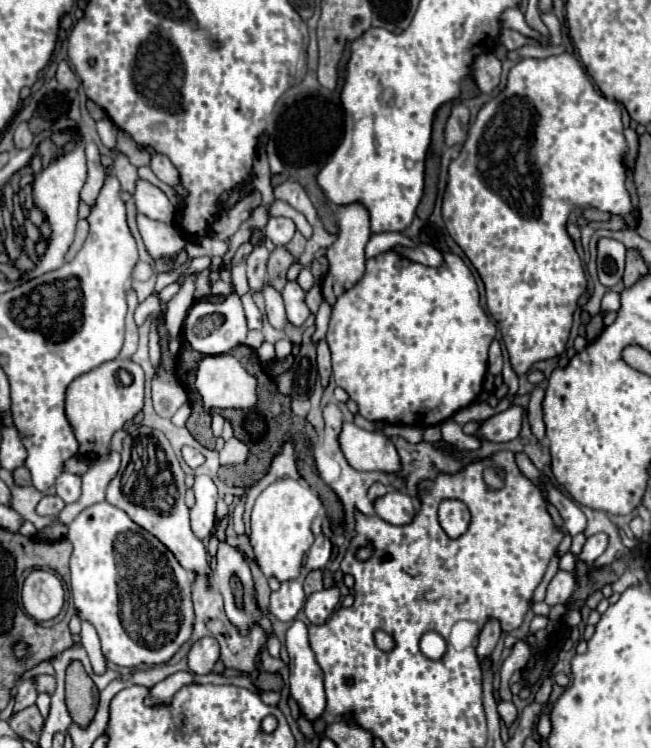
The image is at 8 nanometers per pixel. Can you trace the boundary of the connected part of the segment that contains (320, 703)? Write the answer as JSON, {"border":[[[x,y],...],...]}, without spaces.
{"border":[[[295,620],[287,630],[287,652],[289,652],[289,696],[297,702],[303,718],[315,722],[325,710],[323,674],[315,662],[315,654],[307,640],[307,626]]]}

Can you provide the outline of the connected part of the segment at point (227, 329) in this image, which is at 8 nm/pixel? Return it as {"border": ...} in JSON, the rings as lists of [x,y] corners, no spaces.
{"border":[[[233,292],[223,302],[205,302],[205,300],[195,302],[185,318],[183,334],[185,334],[185,340],[191,344],[191,348],[201,354],[223,354],[243,344],[247,336],[247,326],[245,326],[245,314],[243,314],[241,300]]]}

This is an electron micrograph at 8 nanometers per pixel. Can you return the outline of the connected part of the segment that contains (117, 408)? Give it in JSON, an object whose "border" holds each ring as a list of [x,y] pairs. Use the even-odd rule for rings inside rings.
{"border":[[[115,358],[111,362],[105,362],[97,366],[95,370],[75,378],[67,390],[67,402],[65,402],[65,412],[67,418],[75,430],[75,436],[81,444],[79,456],[83,458],[99,458],[109,452],[109,440],[111,436],[125,426],[125,422],[133,420],[137,412],[143,408],[143,384],[145,384],[145,374],[143,368],[131,360]],[[119,370],[127,370],[133,376],[131,386],[123,386],[117,378]]]}

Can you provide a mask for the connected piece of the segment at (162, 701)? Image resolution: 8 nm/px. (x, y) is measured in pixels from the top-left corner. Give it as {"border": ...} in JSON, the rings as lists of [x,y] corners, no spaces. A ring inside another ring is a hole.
{"border":[[[177,672],[177,674],[171,674],[169,678],[165,678],[163,682],[155,684],[149,694],[145,696],[145,706],[167,706],[171,704],[173,696],[185,686],[193,682],[193,674],[191,672]]]}

